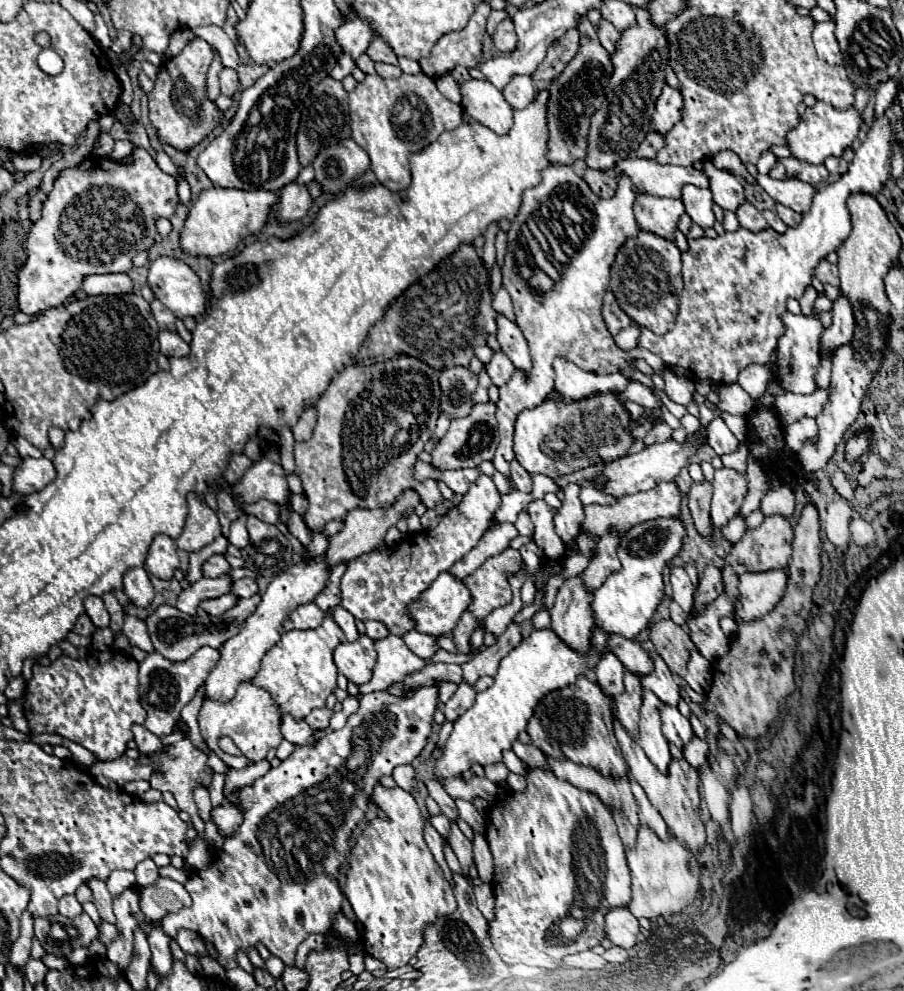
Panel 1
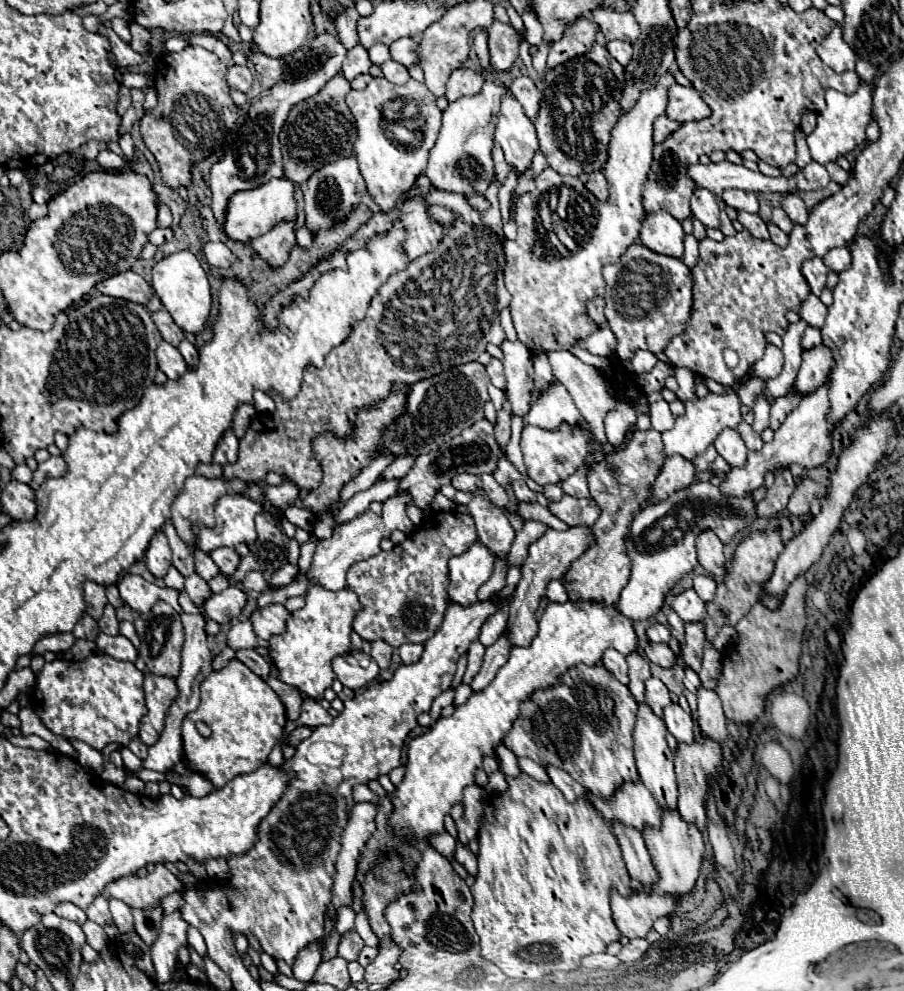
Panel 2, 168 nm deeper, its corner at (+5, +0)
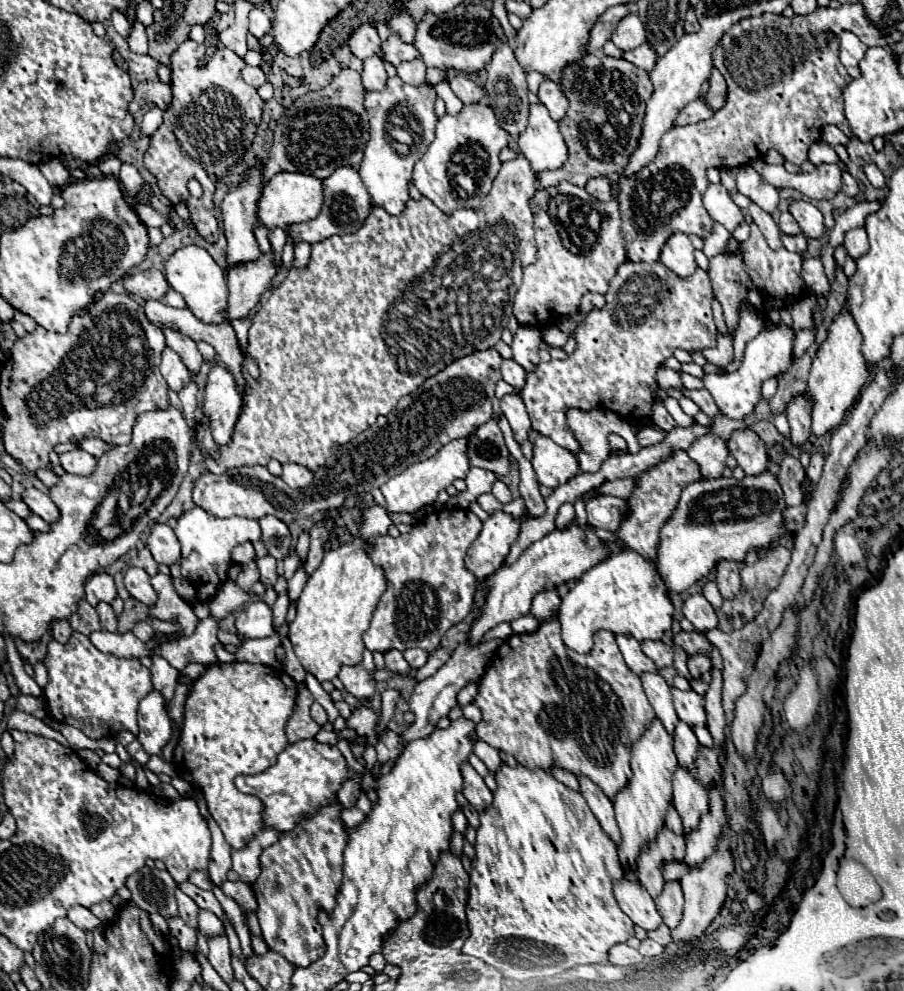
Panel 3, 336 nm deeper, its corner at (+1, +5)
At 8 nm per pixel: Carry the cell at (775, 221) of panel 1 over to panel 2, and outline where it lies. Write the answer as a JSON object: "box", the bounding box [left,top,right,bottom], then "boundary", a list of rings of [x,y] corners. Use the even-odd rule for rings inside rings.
{"box":[768,222,788,246],"boundary":[[[772,222],[768,224],[768,232],[770,232],[770,240],[776,244],[776,246],[788,246],[788,236],[778,230],[778,226],[774,226]]]}

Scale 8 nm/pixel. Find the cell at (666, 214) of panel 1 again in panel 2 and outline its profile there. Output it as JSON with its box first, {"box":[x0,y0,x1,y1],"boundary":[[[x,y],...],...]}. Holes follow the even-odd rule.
{"box":[640,210,684,258],"boundary":[[[664,210],[656,214],[648,214],[648,218],[644,218],[642,222],[640,244],[650,248],[652,252],[682,258],[684,254],[682,224]]]}

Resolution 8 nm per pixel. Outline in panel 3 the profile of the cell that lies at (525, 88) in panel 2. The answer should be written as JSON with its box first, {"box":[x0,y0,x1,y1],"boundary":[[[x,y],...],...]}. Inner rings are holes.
{"box":[538,79,566,121],"boundary":[[[544,79],[540,83],[540,89],[538,89],[538,99],[542,105],[546,105],[546,109],[550,111],[550,117],[554,121],[560,121],[566,113],[566,97],[562,93],[562,89],[550,81],[550,79]]]}

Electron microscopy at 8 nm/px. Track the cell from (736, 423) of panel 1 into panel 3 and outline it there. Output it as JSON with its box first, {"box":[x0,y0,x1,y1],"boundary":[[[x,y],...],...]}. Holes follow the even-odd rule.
{"box":[704,325,796,419],"boundary":[[[776,325],[770,331],[762,331],[758,333],[752,341],[746,343],[746,355],[742,359],[742,365],[728,375],[704,375],[704,387],[710,391],[710,395],[716,401],[718,411],[728,417],[728,419],[746,419],[754,407],[760,401],[760,387],[762,381],[770,379],[770,377],[778,377],[782,371],[786,371],[790,367],[790,359],[792,359],[792,341],[794,341],[796,333],[790,327],[784,325]]]}

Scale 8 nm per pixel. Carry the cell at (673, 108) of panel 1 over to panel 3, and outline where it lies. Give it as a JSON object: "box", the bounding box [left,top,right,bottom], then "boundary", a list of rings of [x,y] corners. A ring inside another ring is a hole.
{"box":[702,69,726,109],"boundary":[[[718,69],[712,71],[710,75],[710,89],[706,93],[702,93],[702,101],[710,107],[710,109],[720,109],[724,105],[726,99],[726,81],[722,81],[722,75],[718,73]]]}

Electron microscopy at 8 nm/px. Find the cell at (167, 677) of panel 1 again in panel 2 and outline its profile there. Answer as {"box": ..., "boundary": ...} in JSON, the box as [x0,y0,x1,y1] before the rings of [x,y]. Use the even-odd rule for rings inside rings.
{"box":[144,672,178,732],"boundary":[[[146,672],[144,674],[144,694],[146,694],[146,708],[148,708],[144,722],[150,724],[156,732],[162,732],[166,712],[172,700],[178,696],[176,680]]]}

